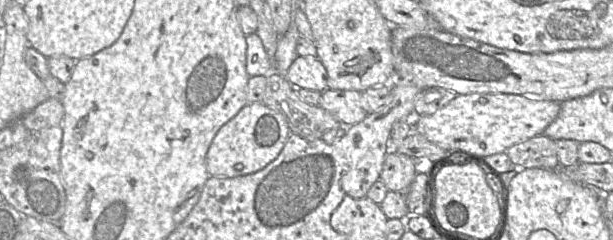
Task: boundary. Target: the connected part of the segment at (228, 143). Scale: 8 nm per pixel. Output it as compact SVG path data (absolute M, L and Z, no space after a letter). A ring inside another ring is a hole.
M261 102L246 104L214 136L206 157L210 176L238 177L255 173L275 160L291 131L284 116Z

